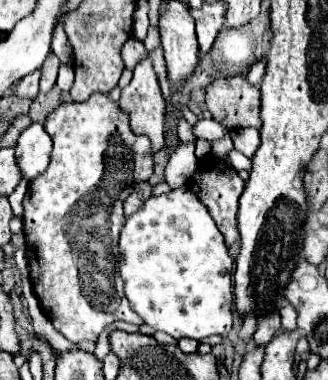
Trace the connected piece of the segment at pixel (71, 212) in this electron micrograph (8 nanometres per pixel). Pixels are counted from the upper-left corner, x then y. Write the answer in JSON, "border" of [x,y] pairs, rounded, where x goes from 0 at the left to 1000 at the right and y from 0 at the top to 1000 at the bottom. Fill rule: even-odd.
{"border":[[[290,245],[253,271],[186,271],[137,308],[131,334],[162,366],[155,429],[131,461],[88,482],[70,524],[70,613],[88,655],[88,729],[131,824],[155,839],[162,861],[186,882],[229,903],[253,903],[265,892],[296,897],[302,876],[351,845],[436,855],[424,829],[393,808],[393,792],[375,771],[381,745],[357,708],[357,639],[381,576],[375,524],[399,508],[412,482],[448,476],[466,461],[454,366],[436,355],[405,355],[387,303],[375,303],[363,276],[345,271],[320,245]]]}

